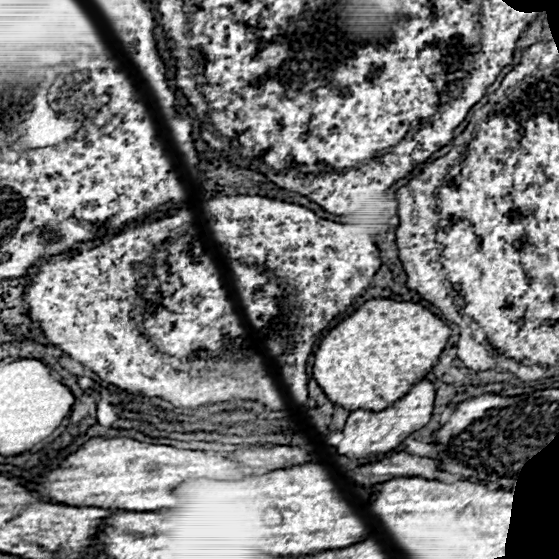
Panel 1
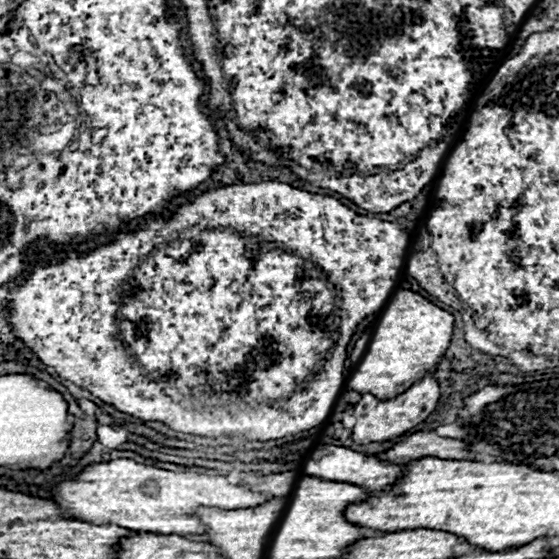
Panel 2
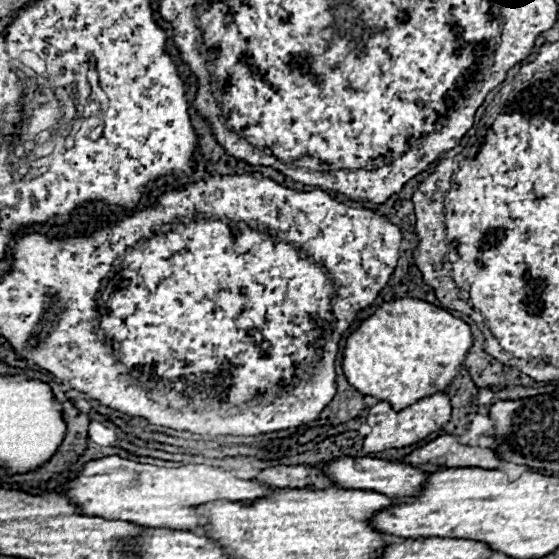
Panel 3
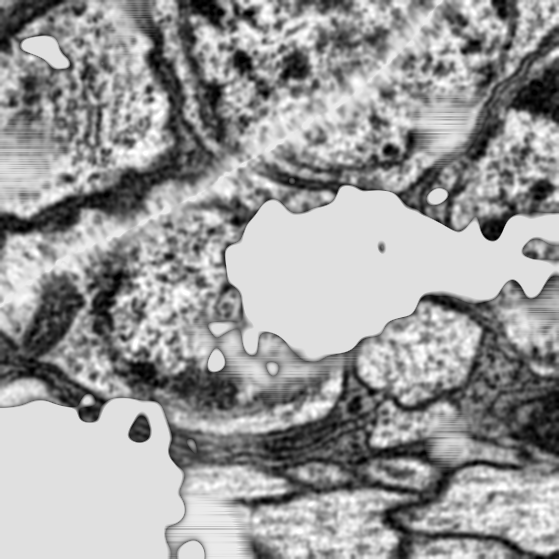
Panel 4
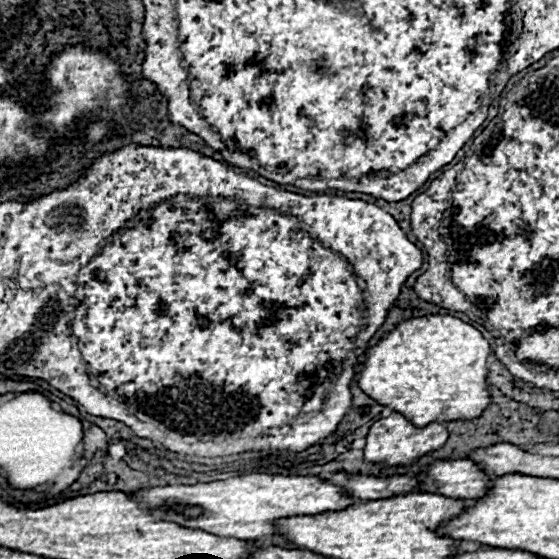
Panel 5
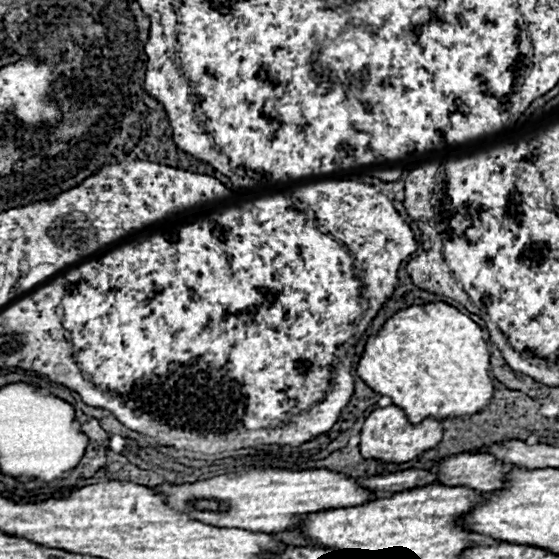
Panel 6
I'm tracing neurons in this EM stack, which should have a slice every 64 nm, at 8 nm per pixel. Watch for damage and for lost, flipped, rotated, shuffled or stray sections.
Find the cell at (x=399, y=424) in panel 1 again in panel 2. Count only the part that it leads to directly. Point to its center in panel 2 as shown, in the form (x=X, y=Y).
(x=378, y=419)

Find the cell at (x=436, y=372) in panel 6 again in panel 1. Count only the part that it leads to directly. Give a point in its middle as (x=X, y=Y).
(x=372, y=357)

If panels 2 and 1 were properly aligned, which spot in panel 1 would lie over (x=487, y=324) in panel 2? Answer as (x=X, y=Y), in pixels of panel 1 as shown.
(x=486, y=339)

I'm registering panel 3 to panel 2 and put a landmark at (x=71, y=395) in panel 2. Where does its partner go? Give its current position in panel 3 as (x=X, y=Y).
(x=61, y=389)

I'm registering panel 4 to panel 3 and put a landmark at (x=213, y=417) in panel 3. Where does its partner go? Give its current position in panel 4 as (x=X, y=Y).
(x=219, y=412)

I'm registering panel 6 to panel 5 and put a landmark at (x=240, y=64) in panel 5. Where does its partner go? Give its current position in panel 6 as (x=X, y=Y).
(x=245, y=77)

